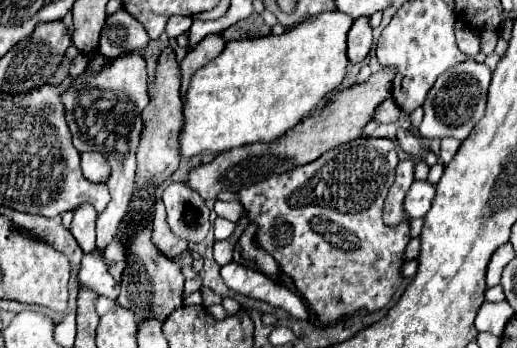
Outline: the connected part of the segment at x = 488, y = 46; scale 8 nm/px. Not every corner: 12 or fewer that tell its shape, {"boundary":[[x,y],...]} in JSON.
{"boundary":[[497,30],[481,34],[481,52],[489,56],[495,50]]}

